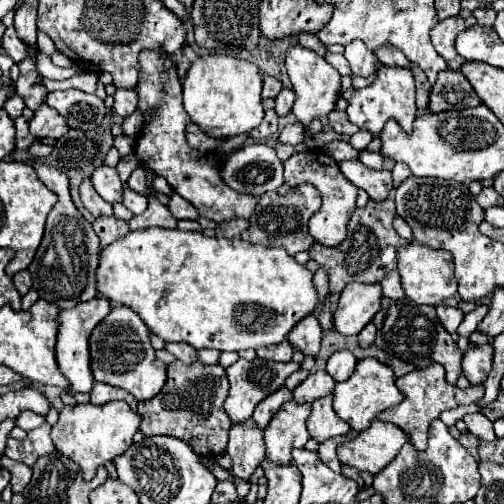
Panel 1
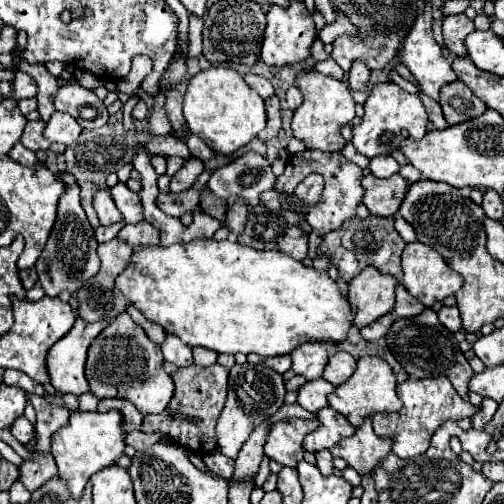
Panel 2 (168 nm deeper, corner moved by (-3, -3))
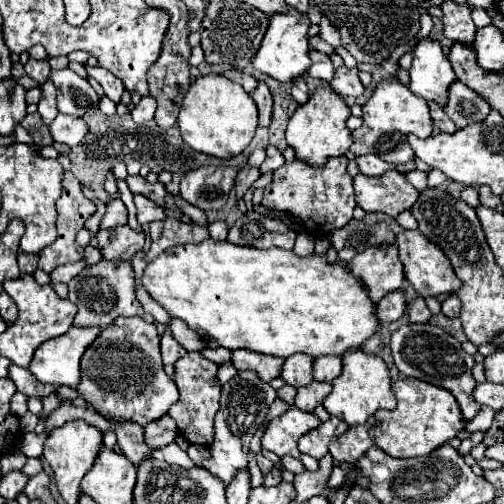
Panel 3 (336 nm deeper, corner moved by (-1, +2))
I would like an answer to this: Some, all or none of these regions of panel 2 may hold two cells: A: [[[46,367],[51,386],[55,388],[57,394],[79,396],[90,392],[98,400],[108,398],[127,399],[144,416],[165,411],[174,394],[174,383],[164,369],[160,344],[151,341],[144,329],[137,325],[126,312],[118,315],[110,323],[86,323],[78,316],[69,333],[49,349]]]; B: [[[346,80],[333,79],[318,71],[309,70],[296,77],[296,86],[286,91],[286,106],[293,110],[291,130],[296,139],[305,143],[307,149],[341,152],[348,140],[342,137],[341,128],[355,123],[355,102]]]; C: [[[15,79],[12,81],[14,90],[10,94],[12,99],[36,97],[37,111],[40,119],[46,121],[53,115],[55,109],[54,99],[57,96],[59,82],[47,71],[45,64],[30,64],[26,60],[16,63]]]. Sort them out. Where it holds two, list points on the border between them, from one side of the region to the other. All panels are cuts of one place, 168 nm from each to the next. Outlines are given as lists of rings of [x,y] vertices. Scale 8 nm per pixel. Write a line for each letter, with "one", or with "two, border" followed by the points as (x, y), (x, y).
A: two, border (109, 323), (90, 343), (87, 349), (84, 376), (88, 383), (89, 391)
B: two, border (296, 86), (302, 94), (303, 100), (293, 111)
C: two, border (16, 69), (23, 70), (36, 83), (36, 96)

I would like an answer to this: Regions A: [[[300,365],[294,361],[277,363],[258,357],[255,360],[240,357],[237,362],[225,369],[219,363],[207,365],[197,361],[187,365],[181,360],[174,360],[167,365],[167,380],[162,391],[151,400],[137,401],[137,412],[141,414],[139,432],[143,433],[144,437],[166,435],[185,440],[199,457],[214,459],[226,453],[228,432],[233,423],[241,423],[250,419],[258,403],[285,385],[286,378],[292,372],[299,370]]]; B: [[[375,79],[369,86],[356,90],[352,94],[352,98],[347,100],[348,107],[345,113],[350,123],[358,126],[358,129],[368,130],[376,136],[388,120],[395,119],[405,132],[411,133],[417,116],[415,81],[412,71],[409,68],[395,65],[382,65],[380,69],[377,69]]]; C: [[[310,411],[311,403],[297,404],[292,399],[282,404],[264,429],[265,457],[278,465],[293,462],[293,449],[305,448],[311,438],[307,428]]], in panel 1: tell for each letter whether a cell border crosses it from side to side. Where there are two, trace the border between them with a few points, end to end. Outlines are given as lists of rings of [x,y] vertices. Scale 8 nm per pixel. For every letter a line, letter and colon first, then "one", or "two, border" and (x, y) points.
A: two, border (225, 369), (228, 390), (222, 406), (232, 423)
B: one
C: one

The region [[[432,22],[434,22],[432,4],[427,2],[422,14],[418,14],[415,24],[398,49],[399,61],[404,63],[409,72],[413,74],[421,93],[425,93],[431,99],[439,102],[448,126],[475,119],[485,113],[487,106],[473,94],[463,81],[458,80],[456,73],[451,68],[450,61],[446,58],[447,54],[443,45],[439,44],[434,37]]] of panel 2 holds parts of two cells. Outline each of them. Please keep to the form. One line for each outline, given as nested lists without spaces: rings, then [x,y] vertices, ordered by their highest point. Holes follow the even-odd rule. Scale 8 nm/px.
[[[427,2],[422,14],[418,14],[411,31],[403,40],[398,53],[400,63],[404,63],[409,72],[413,74],[421,93],[425,93],[431,99],[439,102],[441,87],[446,83],[458,80],[458,77],[451,68],[450,61],[446,58],[447,54],[443,45],[439,44],[434,37],[432,22],[434,22],[432,4]]]
[[[461,80],[441,87],[439,104],[448,126],[475,119],[487,110],[485,103]]]

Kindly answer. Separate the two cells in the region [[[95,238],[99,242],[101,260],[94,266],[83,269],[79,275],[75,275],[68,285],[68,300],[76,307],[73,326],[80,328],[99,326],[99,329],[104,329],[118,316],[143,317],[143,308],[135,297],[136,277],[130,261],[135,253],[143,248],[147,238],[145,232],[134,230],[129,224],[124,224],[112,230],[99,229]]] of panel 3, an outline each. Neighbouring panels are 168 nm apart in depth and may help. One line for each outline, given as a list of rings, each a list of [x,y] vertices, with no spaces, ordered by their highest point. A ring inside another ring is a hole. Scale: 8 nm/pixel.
[[[124,224],[112,230],[99,229],[95,238],[99,242],[103,259],[131,261],[135,253],[143,248],[147,236],[145,232],[134,230],[129,224]]]
[[[102,257],[97,264],[75,275],[68,285],[68,300],[76,307],[73,326],[80,328],[99,326],[99,329],[104,329],[118,316],[143,317],[143,308],[135,297],[136,277],[133,271],[133,266],[128,260],[106,260]]]

